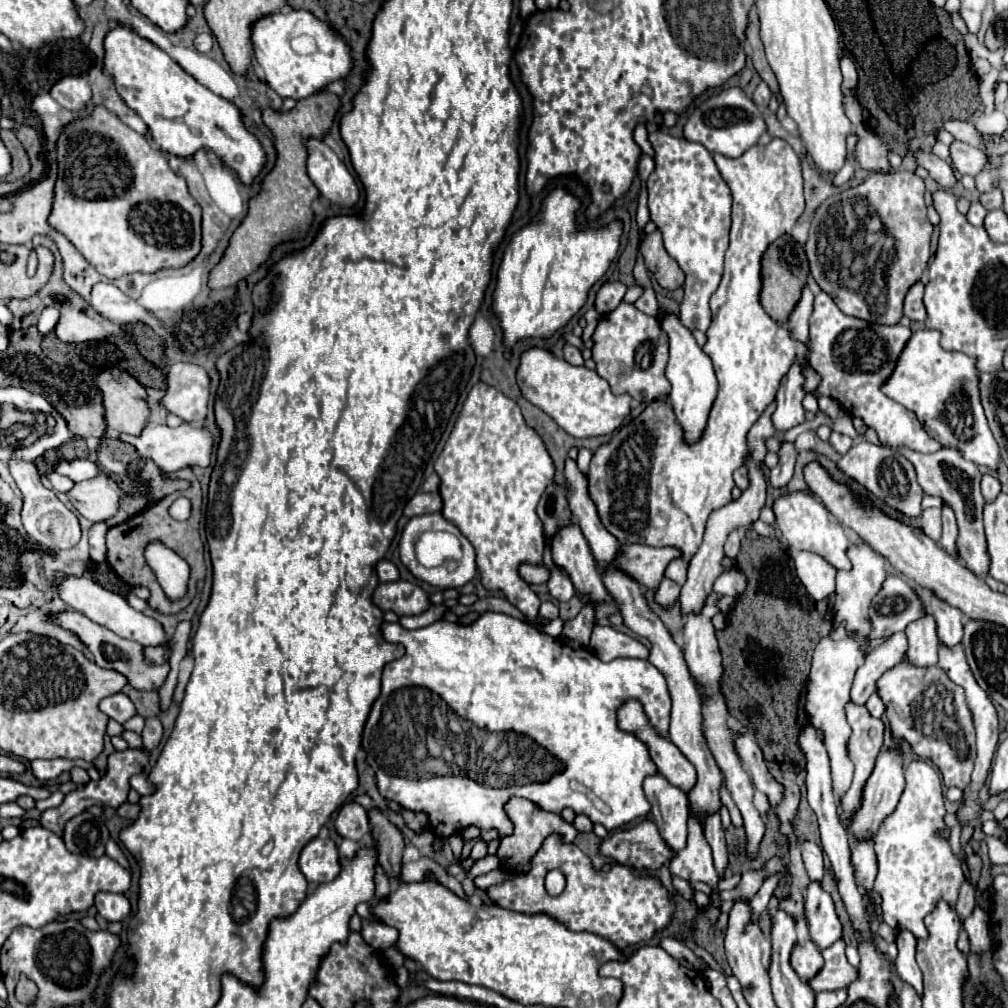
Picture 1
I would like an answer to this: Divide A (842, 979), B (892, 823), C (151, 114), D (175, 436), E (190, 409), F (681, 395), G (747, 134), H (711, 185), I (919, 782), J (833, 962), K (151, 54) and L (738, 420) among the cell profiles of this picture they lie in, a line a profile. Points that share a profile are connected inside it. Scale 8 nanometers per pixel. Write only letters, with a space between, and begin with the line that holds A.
A J
B I
C K
D
E
F
G
H
L

